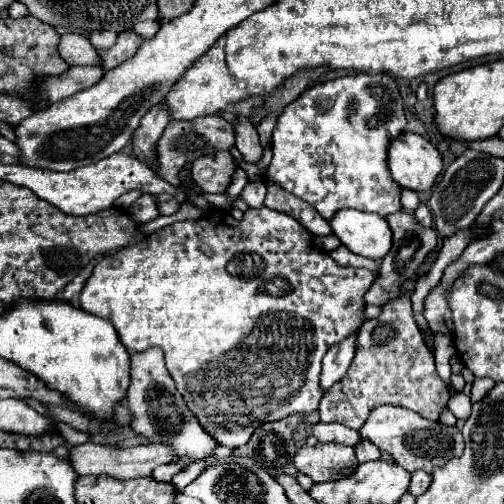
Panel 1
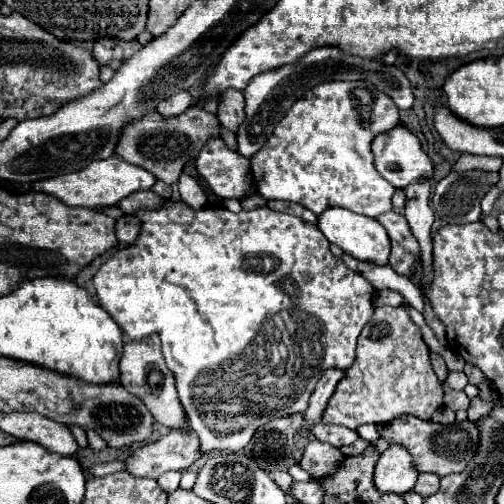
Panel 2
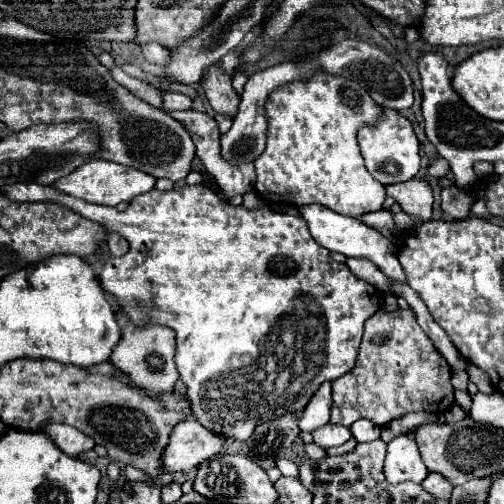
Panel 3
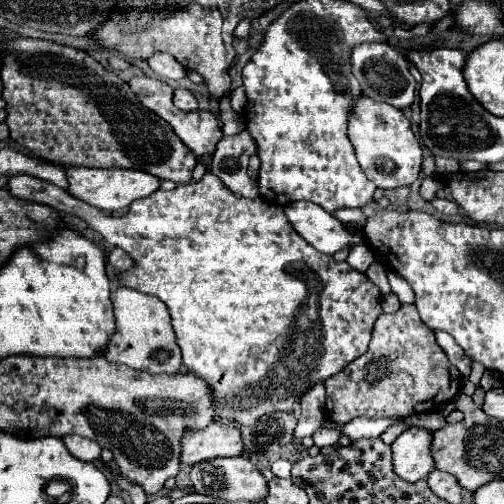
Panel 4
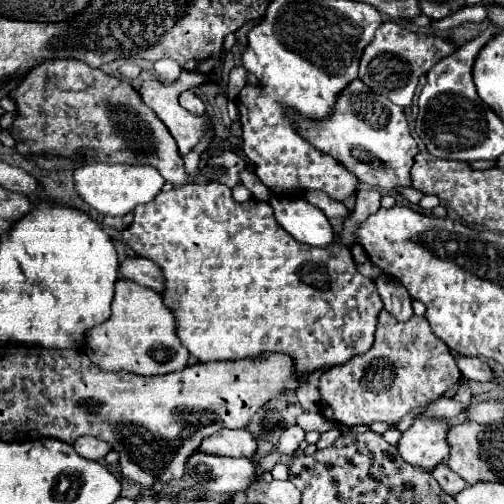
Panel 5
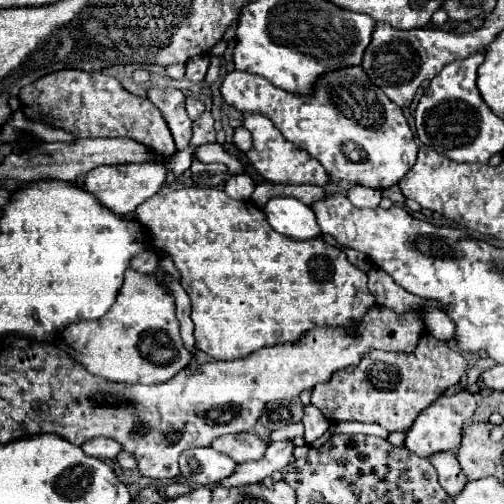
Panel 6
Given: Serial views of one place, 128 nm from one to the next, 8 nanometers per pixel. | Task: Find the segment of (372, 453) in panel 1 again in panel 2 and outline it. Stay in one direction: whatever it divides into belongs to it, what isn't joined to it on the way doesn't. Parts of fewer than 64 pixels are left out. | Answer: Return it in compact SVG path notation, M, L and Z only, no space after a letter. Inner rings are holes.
M358 438L354 444L344 446L344 448L342 448L342 452L344 452L346 456L360 456L360 454L364 454L364 450L366 450L368 446L370 446L370 442L368 442L368 440Z

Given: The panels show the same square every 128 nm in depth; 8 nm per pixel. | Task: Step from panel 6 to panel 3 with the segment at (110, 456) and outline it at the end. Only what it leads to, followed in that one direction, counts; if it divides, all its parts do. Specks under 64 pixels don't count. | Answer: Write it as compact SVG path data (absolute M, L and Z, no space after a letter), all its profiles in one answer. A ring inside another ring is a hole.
M46 424L42 432L50 436L50 440L68 456L80 456L82 452L94 448L94 440L90 436L84 436L82 432L66 424Z

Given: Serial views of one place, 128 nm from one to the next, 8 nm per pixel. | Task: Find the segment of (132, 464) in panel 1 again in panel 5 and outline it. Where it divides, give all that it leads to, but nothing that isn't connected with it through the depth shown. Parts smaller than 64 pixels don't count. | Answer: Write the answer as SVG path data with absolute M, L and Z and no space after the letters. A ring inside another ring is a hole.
M246 428L240 430L220 430L202 440L196 452L216 454L216 456L246 456L250 458L256 452L256 440Z

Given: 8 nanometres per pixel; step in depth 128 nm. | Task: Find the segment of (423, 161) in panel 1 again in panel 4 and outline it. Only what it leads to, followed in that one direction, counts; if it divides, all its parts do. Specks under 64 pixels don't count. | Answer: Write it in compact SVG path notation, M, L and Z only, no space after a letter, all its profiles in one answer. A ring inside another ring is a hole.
M362 96L352 108L348 120L348 138L352 140L360 168L378 188L392 190L404 184L412 184L418 178L422 148L410 128L410 120L398 108Z

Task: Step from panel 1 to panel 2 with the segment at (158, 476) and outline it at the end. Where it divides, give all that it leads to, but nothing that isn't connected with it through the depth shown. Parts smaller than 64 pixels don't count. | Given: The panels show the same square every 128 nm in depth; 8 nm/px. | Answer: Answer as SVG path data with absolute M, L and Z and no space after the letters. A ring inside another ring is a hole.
M168 200L168 204L160 210L138 210L136 214L142 220L140 240L116 252L103 262L94 274L92 284L96 288L96 302L122 328L126 340L138 342L150 334L160 336L166 366L176 376L178 396L188 414L190 426L194 428L194 432L200 438L198 450L202 454L218 452L218 450L224 450L224 452L242 450L254 436L256 428L260 428L262 424L296 414L296 412L306 412L310 394L320 378L320 372L324 372L326 368L350 368L354 364L356 338L362 332L362 328L366 326L366 322L372 318L372 312L374 312L374 304L372 304L374 288L362 274L346 268L346 264L330 252L330 248L328 248L330 244L328 244L328 240L324 240L324 234L318 230L318 226L312 226L290 214L272 212L268 206L260 206L250 212L242 210L240 214L232 214L226 208L192 210L182 200L178 200L178 202ZM244 354L248 354L248 362L236 360ZM172 470L172 472L166 472L166 474L162 474L156 482L160 484L160 488L164 490L164 492L174 492L176 488L178 488L178 482L180 482L180 476L182 476L182 472L180 470Z

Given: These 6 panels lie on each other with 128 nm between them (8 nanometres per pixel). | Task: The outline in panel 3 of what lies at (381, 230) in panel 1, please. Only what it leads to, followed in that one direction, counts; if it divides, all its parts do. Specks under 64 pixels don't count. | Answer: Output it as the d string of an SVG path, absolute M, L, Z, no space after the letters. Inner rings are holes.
M310 204L306 208L300 208L302 218L308 222L310 234L318 244L324 244L324 248L332 250L332 252L342 252L344 256L356 256L356 258L368 258L372 260L382 272L386 272L386 276L394 276L400 282L406 282L406 276L402 272L402 266L398 262L398 248L386 238L382 236L378 230L366 226L364 222L350 218L350 216L342 216L338 212L332 212L320 204Z

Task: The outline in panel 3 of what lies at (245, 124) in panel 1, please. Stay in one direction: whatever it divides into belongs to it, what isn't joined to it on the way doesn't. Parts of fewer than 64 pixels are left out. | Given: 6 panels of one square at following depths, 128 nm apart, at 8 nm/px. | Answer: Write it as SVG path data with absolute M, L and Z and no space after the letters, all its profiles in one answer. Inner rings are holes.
M220 66L206 68L200 84L202 84L206 98L216 114L236 116L240 98L236 94L236 90L232 88L232 78L228 74L224 74L224 70Z

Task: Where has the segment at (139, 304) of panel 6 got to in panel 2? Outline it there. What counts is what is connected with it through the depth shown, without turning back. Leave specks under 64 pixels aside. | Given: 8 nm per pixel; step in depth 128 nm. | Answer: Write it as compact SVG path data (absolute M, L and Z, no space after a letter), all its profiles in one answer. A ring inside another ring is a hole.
M150 336L148 340L140 340L140 344L126 344L124 356L120 362L120 372L122 372L120 384L130 394L134 394L136 398L140 398L146 404L146 408L154 416L154 424L164 426L168 430L186 430L188 428L186 426L188 418L186 418L186 412L184 412L180 400L178 400L174 376L162 358L158 336Z

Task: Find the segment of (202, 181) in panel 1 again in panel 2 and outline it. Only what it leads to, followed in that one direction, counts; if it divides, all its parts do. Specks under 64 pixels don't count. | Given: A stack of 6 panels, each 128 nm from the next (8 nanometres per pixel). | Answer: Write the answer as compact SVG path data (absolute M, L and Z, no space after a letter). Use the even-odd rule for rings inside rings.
M212 138L196 160L198 174L206 180L210 190L220 198L242 198L250 188L246 172L250 168L248 158L226 148L222 138Z

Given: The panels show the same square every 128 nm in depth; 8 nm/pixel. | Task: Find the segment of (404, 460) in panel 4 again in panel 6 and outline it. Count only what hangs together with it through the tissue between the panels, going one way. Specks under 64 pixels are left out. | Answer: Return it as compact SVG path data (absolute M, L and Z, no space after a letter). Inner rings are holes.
M460 392L456 396L442 396L438 398L434 404L430 404L424 412L420 412L420 416L414 420L412 428L406 432L406 440L404 446L422 456L422 458L430 458L436 452L450 452L456 450L460 446L460 432L462 432L462 424L472 418L476 410L476 400L470 392Z

